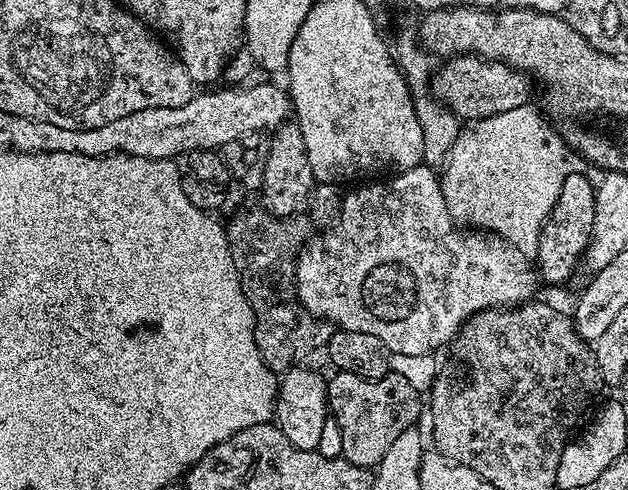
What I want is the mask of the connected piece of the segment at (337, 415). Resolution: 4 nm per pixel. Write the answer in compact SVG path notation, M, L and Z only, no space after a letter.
M396 370L389 371L388 375L377 380L367 380L358 374L349 372L333 371L327 377L328 382L328 410L331 419L338 422L338 428L342 433L342 457L351 464L362 464L372 470L380 463L380 459L390 450L390 442L402 434L402 430L413 427L420 416L420 396L416 388Z

